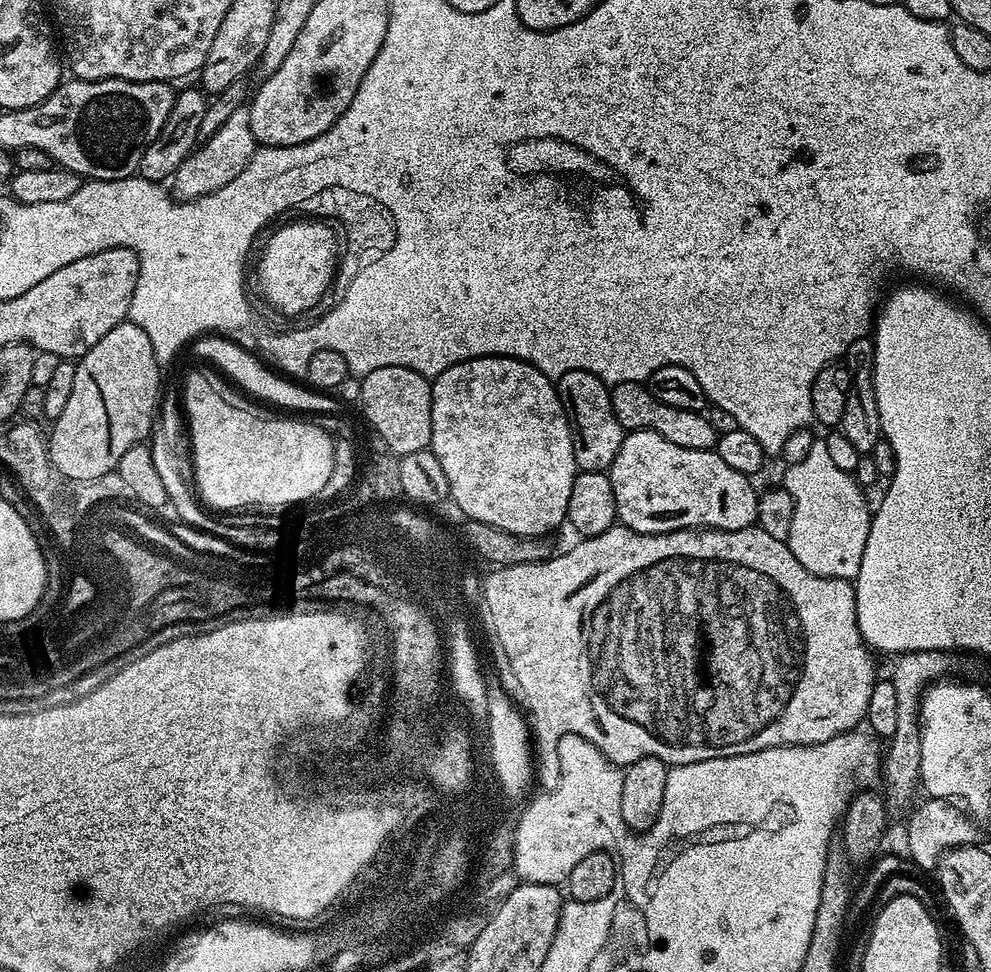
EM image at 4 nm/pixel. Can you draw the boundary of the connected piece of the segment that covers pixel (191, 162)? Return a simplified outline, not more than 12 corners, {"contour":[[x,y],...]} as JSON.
{"contour":[[247,106],[193,148],[171,191],[197,200],[250,166]]}

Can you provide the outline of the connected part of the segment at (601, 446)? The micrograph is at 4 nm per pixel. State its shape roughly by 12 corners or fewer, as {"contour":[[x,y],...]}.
{"contour":[[586,370],[555,381],[577,469],[607,472],[626,435],[609,385]]}

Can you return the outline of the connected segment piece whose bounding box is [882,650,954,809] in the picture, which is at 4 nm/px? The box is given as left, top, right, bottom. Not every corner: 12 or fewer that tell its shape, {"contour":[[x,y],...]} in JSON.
{"contour":[[902,652],[890,679],[898,722],[884,764],[886,800],[918,788],[920,700],[943,681],[951,652]]}

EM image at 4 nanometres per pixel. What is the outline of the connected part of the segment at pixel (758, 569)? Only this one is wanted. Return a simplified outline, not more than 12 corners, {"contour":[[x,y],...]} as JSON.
{"contour":[[613,526],[481,579],[540,788],[817,744],[853,581],[757,526]]}

